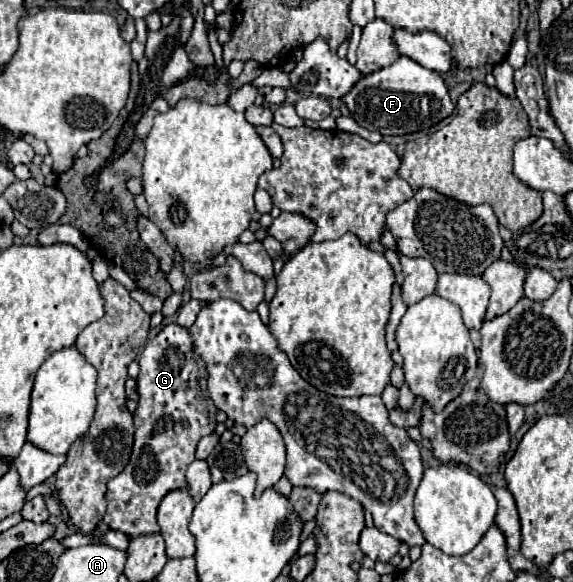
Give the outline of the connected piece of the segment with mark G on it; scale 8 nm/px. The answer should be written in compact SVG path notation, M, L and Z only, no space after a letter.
M176 323L166 325L154 339L150 339L140 353L140 375L138 383L138 407L134 411L134 445L128 465L120 475L108 481L106 501L108 509L104 515L104 523L110 529L126 533L130 539L142 533L158 533L160 527L156 523L156 509L162 497L172 489L186 487L186 469L196 459L196 445L204 435L214 433L216 429L216 413L212 409L208 397L208 373L204 369L204 361L196 357L192 349L192 335L186 327Z

